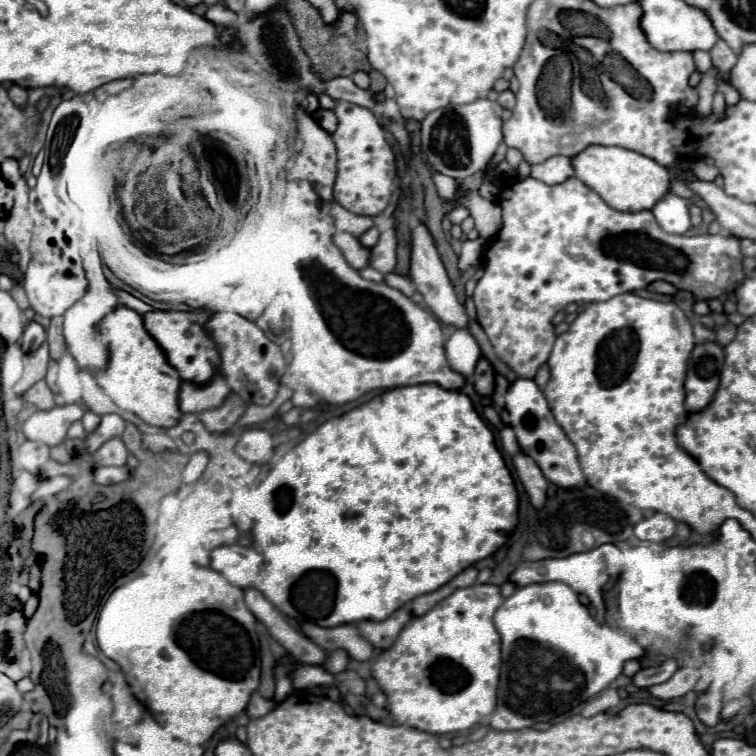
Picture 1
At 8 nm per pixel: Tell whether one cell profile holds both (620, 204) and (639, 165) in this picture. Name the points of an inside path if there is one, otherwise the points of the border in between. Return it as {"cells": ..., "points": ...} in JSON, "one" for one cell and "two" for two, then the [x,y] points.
{"cells":"one","points":[[639,179]]}

